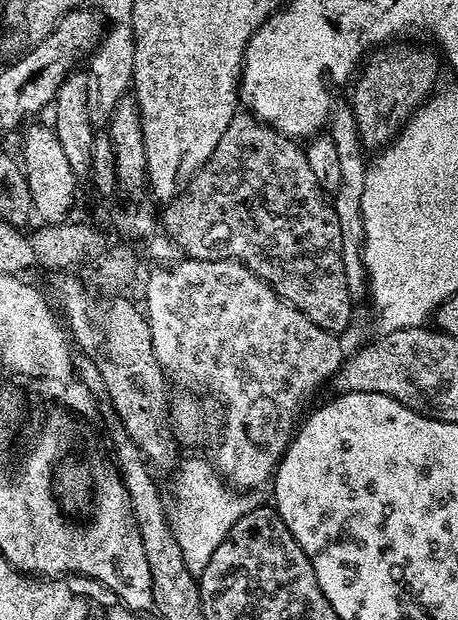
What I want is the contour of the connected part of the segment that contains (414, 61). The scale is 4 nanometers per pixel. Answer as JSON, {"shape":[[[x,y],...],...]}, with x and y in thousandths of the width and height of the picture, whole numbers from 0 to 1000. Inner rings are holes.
{"shape":[[[915,71],[847,73],[830,84],[817,85],[773,127],[775,147],[766,152],[762,173],[775,184],[784,223],[803,244],[825,244],[856,229],[926,160],[952,144],[959,100],[963,106],[961,82],[941,71],[906,73]]]}

